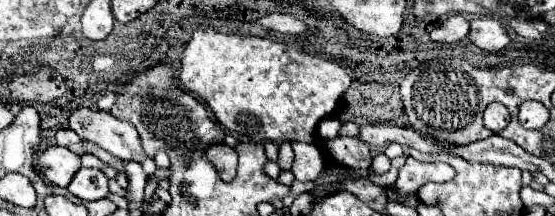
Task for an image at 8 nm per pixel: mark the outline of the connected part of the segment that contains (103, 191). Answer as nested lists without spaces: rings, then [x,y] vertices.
[[[81,168],[67,190],[81,200],[101,200],[109,194],[109,180],[99,168]]]

